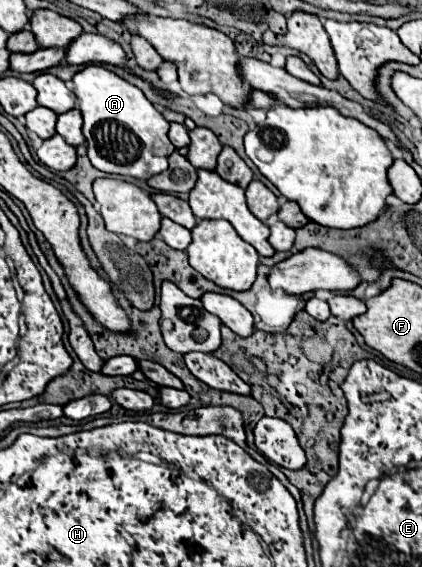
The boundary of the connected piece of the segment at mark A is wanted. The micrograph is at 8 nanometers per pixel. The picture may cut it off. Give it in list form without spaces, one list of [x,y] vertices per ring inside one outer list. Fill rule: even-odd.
[[[87,66],[73,78],[73,94],[77,96],[77,108],[83,116],[83,136],[89,148],[87,156],[97,170],[149,180],[167,168],[167,156],[155,156],[153,144],[161,140],[167,150],[173,150],[167,138],[169,122],[137,86],[125,82],[105,66]]]

